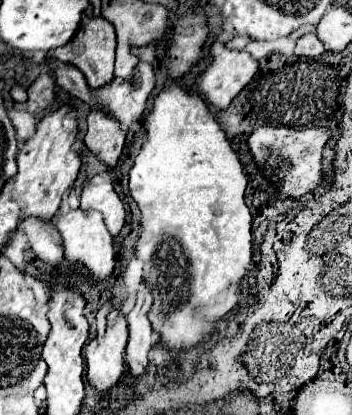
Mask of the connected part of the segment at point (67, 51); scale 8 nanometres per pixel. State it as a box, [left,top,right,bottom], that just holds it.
[45,17,117,89]

